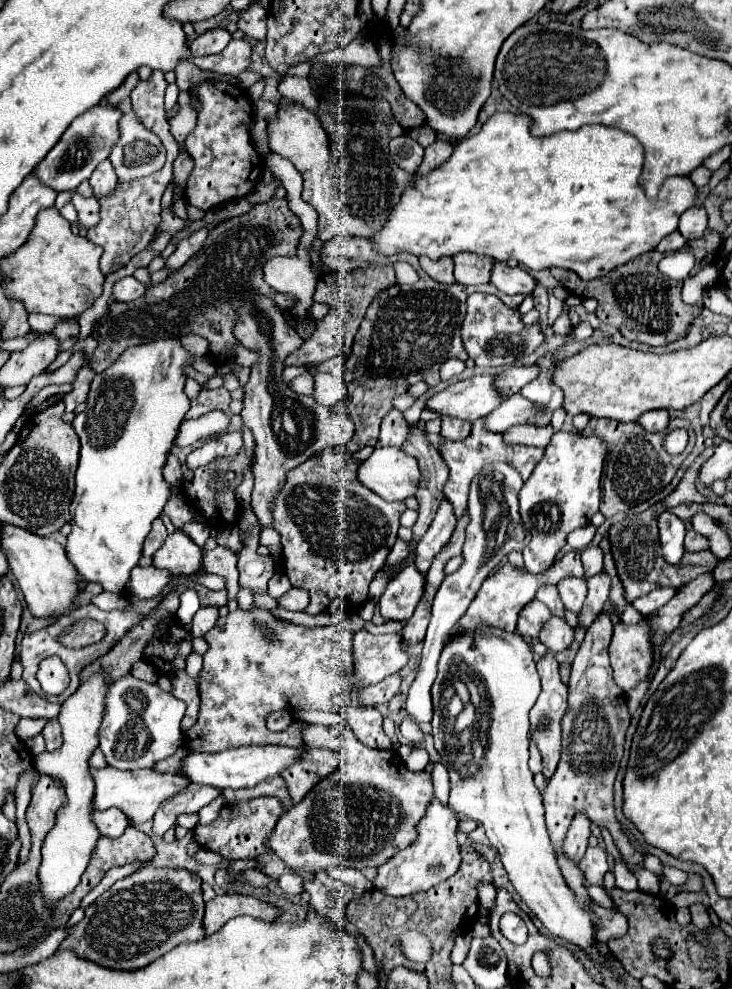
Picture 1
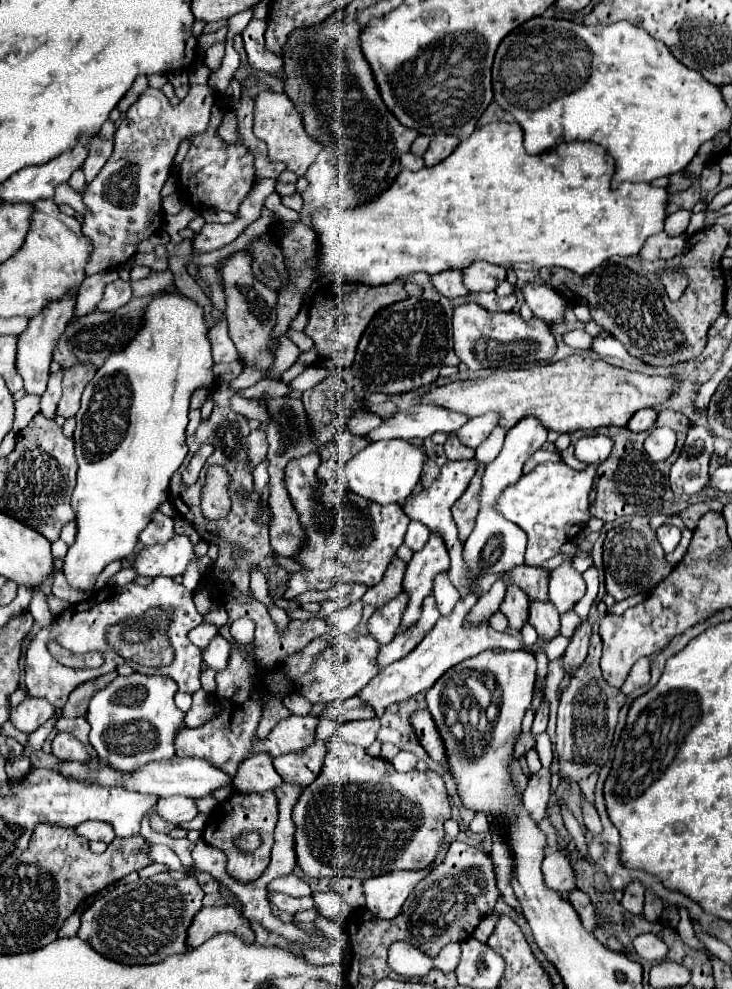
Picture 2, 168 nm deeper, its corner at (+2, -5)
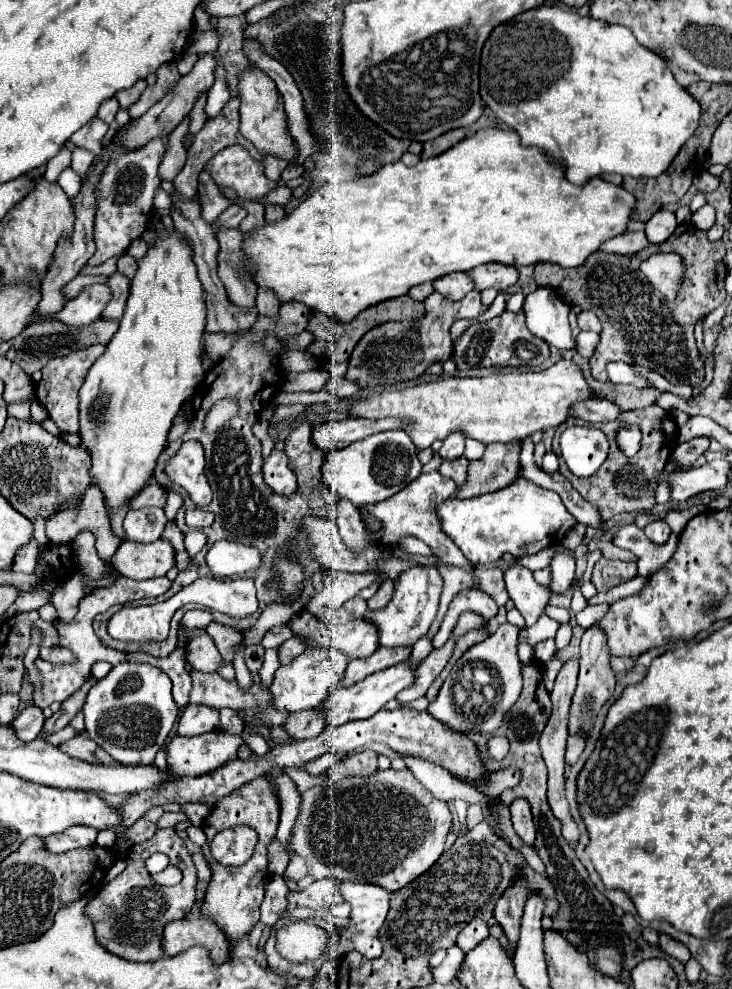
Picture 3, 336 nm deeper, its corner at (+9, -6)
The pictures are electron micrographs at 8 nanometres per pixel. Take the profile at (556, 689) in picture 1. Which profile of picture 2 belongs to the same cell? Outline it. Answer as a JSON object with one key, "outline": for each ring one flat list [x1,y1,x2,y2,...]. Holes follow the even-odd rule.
{"outline":[[541,769,529,779,529,785,523,793,523,805,535,823,541,823,541,819,547,813,549,791,551,791,551,771]]}

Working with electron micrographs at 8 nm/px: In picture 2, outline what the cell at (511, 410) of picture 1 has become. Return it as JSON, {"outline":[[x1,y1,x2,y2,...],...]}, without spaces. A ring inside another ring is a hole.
{"outline":[[485,413,481,417,473,417,469,419,463,427,459,427,455,431,455,435,459,437,461,443,465,443,467,447,477,447,479,443,483,443,487,439,487,435,497,427,497,415,493,413]]}

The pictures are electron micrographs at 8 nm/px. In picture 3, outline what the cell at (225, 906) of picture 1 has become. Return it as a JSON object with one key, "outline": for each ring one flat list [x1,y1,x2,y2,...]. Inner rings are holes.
{"outline":[[202,916,198,920,184,918,166,924,162,946,168,956,176,956,196,944,204,946,216,964,228,962,232,958,230,938,214,920]]}

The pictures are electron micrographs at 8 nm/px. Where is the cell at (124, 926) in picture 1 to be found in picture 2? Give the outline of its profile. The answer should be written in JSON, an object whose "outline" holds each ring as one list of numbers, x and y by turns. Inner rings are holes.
{"outline":[[169,873,117,885,107,895,93,901,93,905,81,915,77,935,113,961,125,965,159,963,173,953,185,953,187,929,195,913,201,909,203,895,205,893,195,877,175,881]]}

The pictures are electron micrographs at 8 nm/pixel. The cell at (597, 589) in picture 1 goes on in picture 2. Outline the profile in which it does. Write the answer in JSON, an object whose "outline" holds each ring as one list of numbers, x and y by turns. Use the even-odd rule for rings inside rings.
{"outline":[[583,621,579,625,579,629,575,631,575,635,571,637,569,641,569,647,563,655,563,667,565,667,565,673,569,677,575,675,575,671,581,667,581,663,585,661,587,657,587,647,589,647,589,637,591,637,591,625,587,621]]}

